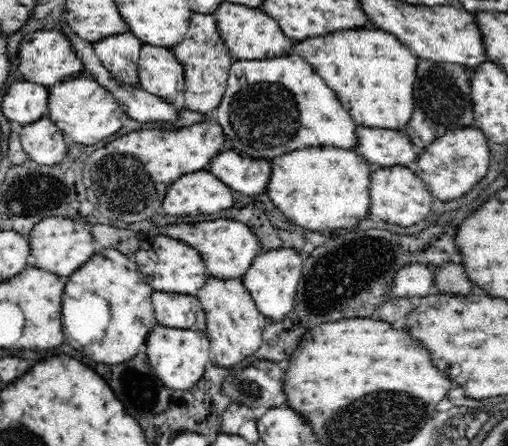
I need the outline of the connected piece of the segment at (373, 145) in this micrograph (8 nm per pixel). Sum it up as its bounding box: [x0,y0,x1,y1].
[354,126,419,172]

